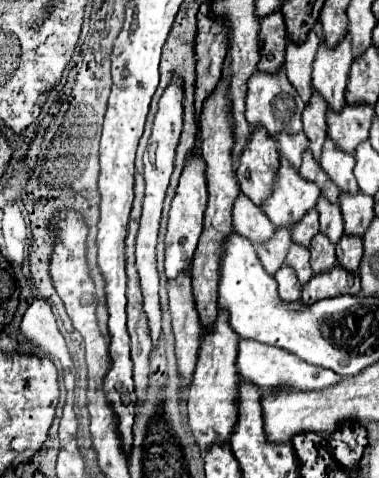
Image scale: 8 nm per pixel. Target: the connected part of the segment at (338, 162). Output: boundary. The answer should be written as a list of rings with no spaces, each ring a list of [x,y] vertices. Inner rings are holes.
[[[329,138],[323,144],[323,154],[321,154],[319,164],[325,170],[325,174],[333,180],[333,184],[337,188],[341,188],[341,192],[345,192],[345,194],[357,194],[359,192],[357,180],[353,176],[355,158],[341,152]]]

